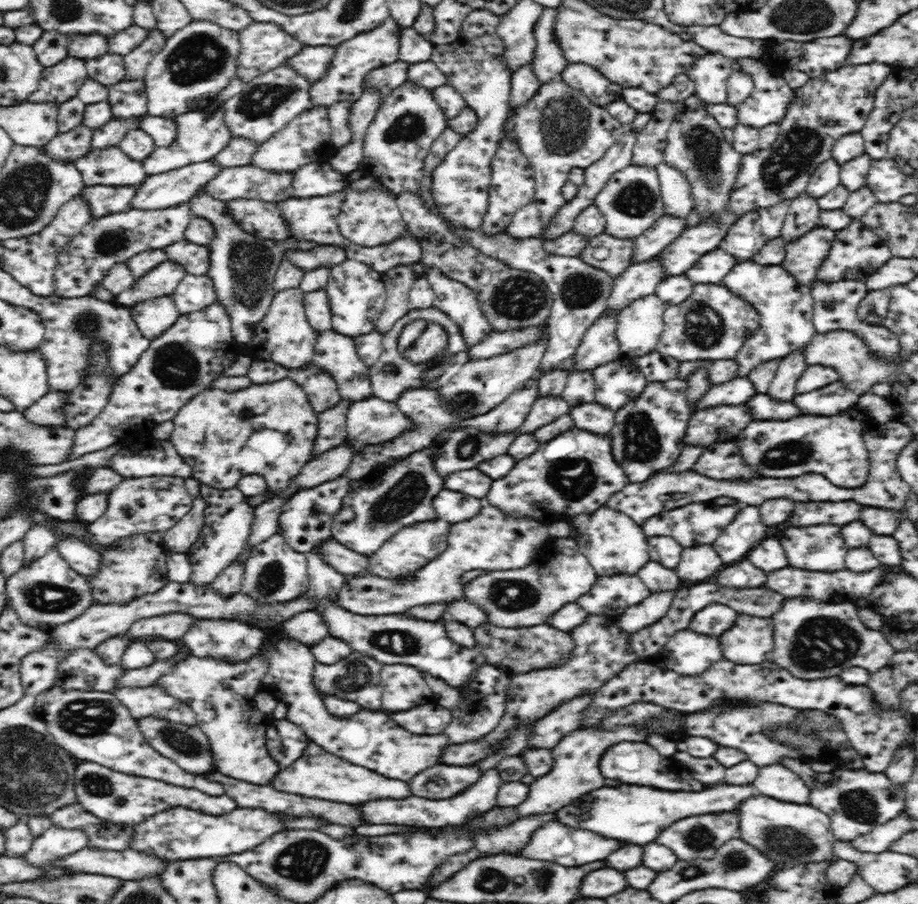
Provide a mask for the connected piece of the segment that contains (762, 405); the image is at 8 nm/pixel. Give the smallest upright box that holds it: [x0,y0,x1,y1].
[747,392,803,420]

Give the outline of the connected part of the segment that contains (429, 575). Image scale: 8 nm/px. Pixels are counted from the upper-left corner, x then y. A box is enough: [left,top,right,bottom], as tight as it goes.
[334,504,551,618]

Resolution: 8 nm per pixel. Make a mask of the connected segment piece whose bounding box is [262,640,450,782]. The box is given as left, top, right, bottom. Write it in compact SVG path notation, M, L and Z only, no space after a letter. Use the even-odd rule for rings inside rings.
M284 640L280 648L270 652L271 664L264 676L262 687L288 705L286 719L292 721L304 732L305 738L320 745L328 753L340 759L356 764L368 770L374 770L382 776L396 780L412 780L424 768L436 766L444 748L450 744L444 734L440 736L415 735L396 724L388 712L376 712L362 709L348 718L336 718L326 708L323 695L313 683L313 672L316 666L315 656L308 646L296 640Z

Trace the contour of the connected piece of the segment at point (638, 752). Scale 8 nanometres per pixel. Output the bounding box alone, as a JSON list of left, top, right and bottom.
[599,741,688,790]

